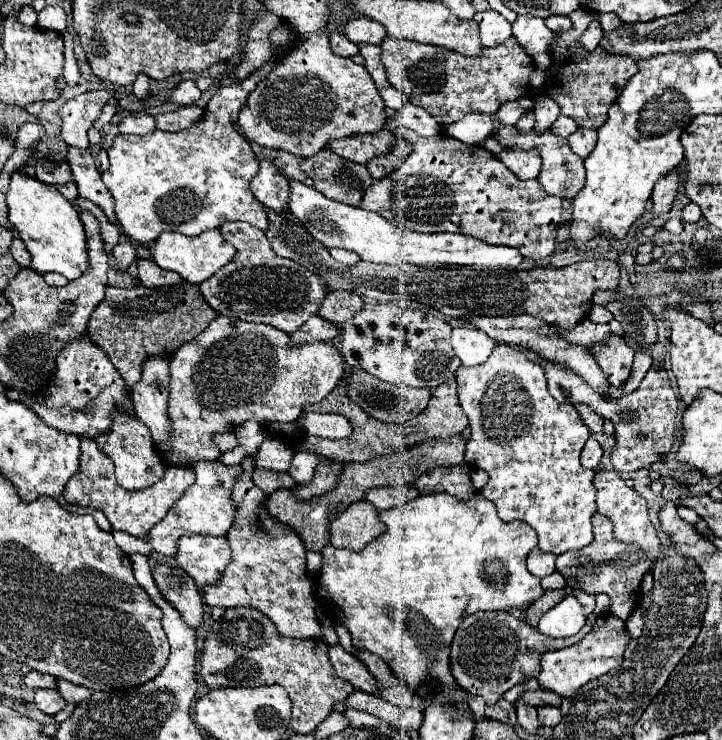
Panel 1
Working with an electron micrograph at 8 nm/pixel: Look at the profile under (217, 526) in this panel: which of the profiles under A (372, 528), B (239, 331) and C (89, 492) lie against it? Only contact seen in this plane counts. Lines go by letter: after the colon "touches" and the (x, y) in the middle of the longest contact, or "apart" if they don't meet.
A: apart
B: touches (205, 461)
C: touches (164, 514)

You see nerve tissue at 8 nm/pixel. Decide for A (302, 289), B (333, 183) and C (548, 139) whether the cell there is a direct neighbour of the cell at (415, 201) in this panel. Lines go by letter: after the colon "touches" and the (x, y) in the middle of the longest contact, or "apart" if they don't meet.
A: apart
B: touches (364, 192)
C: touches (547, 192)

